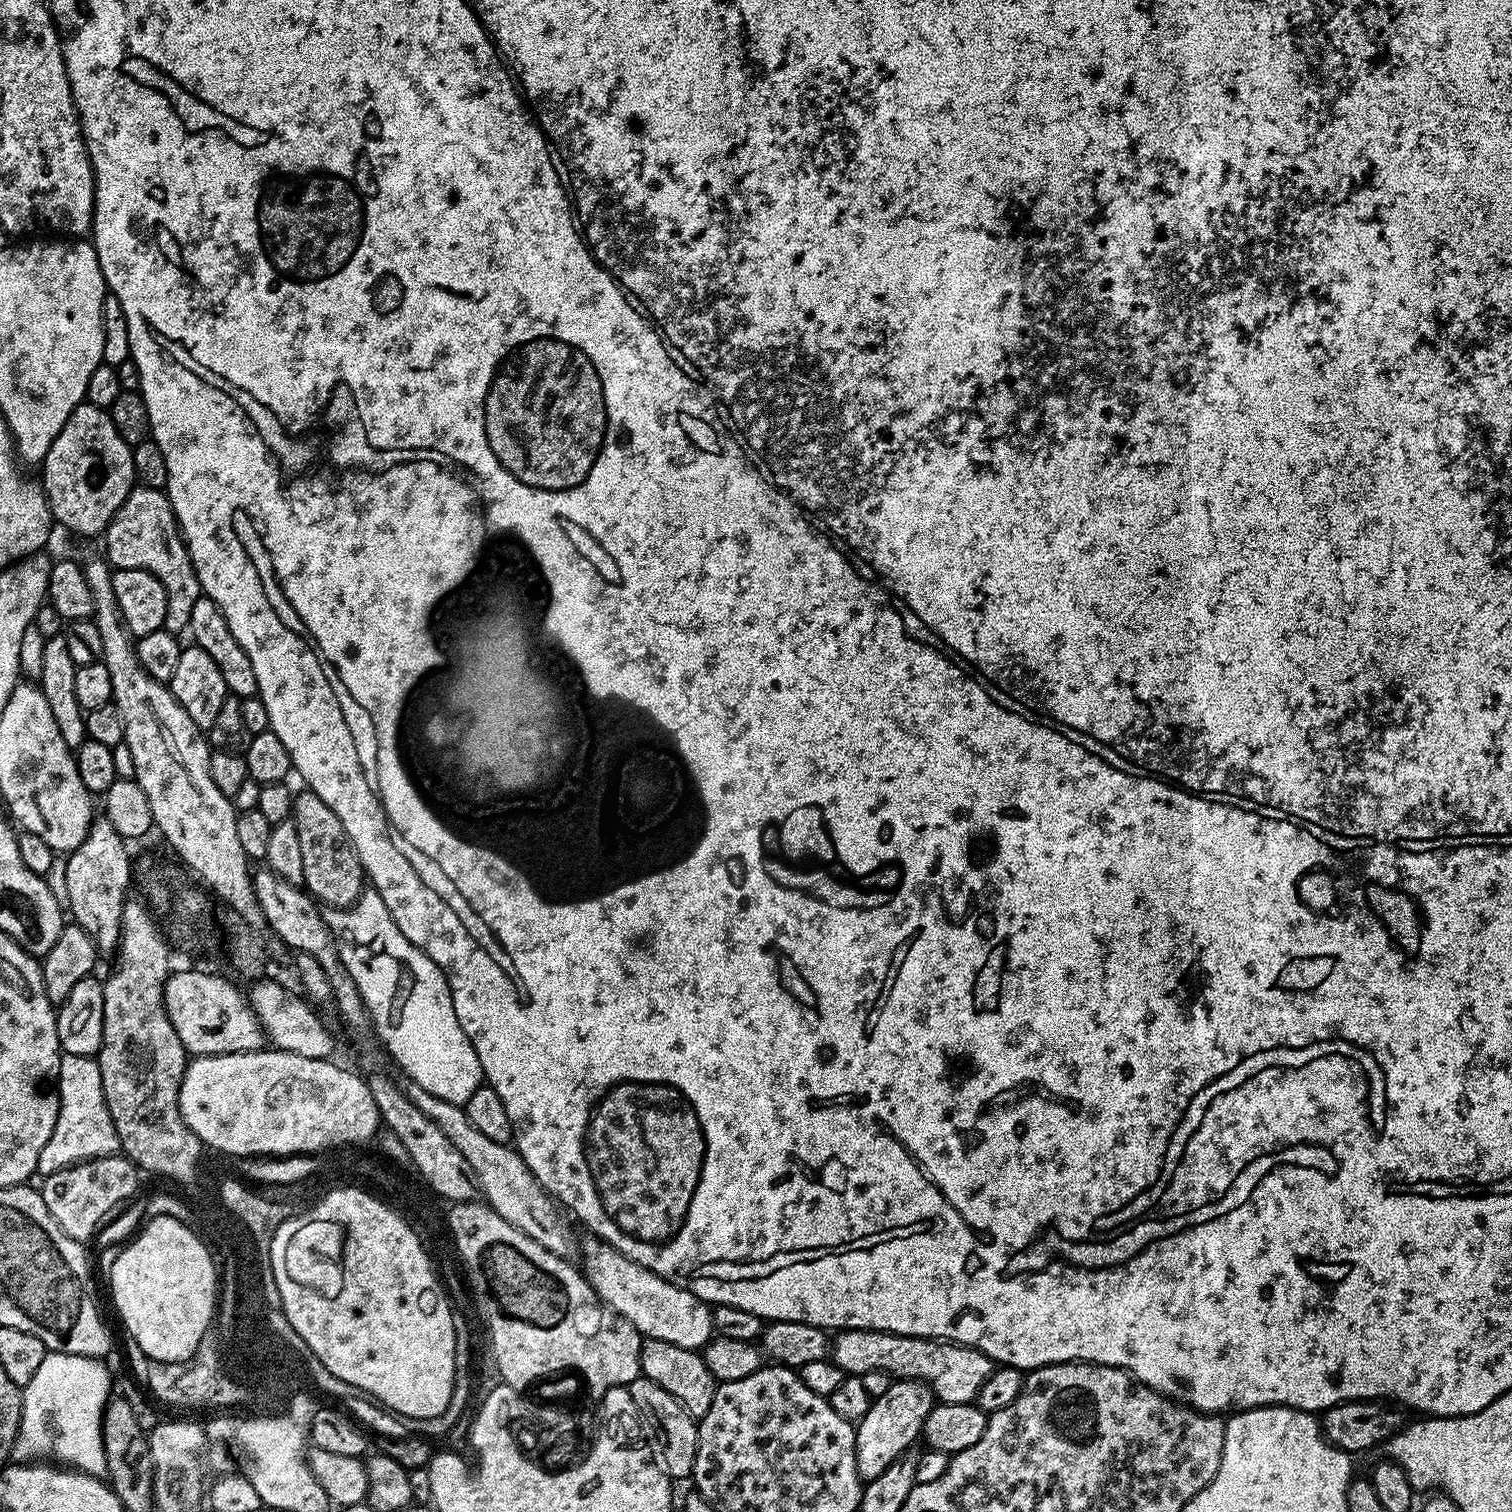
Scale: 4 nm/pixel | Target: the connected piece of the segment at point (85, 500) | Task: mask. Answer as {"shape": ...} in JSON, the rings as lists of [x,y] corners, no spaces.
{"shape":[[[87,402],[77,406],[70,418],[66,418],[66,426],[58,430],[58,438],[54,438],[42,465],[42,487],[48,498],[48,505],[52,508],[53,521],[59,527],[61,524],[80,536],[96,536],[99,532],[101,535],[137,483],[132,449],[133,447],[119,436],[108,410]]]}

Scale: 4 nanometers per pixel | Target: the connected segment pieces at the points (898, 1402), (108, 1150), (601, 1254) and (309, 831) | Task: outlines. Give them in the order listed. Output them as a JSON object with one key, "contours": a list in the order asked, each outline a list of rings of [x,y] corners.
{"contours":[[[[897,1379],[886,1390],[886,1394],[875,1397],[868,1412],[855,1425],[856,1461],[861,1481],[878,1478],[886,1466],[890,1466],[904,1452],[913,1447],[915,1440],[921,1439],[924,1423],[934,1407],[932,1388],[923,1380]]],[[[78,1054],[61,1055],[58,1091],[58,1122],[54,1126],[54,1134],[50,1134],[50,1142],[46,1142],[46,1146],[42,1146],[42,1154],[38,1154],[36,1171],[41,1177],[69,1168],[72,1164],[80,1164],[84,1160],[120,1152],[120,1139],[114,1130],[114,1122],[110,1118],[102,1090],[99,1059]]],[[[585,1235],[585,1240],[579,1245],[578,1252],[584,1256],[582,1271],[588,1279],[588,1285],[596,1291],[596,1295],[608,1305],[612,1311],[617,1312],[622,1318],[626,1318],[640,1331],[641,1337],[649,1340],[661,1340],[662,1342],[674,1342],[674,1346],[703,1349],[704,1345],[712,1339],[714,1327],[712,1320],[713,1309],[704,1301],[699,1300],[690,1290],[679,1288],[676,1284],[666,1282],[658,1274],[654,1274],[649,1268],[643,1268],[638,1262],[630,1262],[614,1246],[610,1246],[605,1240],[597,1240],[595,1236]]],[[[307,790],[297,791],[292,798],[292,814],[295,829],[298,830],[298,843],[302,849],[303,887],[313,900],[324,904],[325,909],[350,908],[360,893],[365,891],[366,877],[352,839],[346,834],[338,814],[318,798],[318,794]]]]}

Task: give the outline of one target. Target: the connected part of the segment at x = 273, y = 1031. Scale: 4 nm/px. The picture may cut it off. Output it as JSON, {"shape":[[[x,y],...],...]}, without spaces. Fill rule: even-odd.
{"shape":[[[260,980],[247,993],[258,1022],[262,1026],[267,1043],[273,1049],[290,1054],[302,1054],[302,1058],[327,1060],[333,1054],[332,1036],[327,1028],[316,1018],[316,1011],[303,995],[291,992],[272,980]]]}

